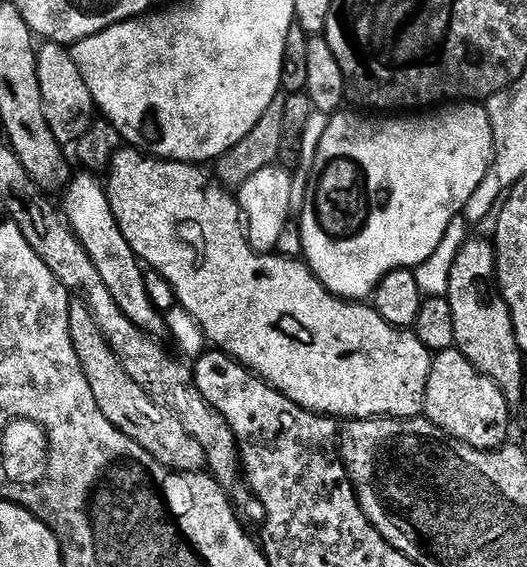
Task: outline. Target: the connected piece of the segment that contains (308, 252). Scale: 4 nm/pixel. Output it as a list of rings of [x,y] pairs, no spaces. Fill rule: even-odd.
[[[455,101],[450,105],[428,110],[426,113],[416,114],[419,115],[416,119],[399,119],[403,117],[362,119],[359,115],[343,114],[335,113],[330,116],[328,128],[321,137],[316,157],[312,161],[303,212],[298,216],[297,224],[300,237],[303,239],[302,258],[311,268],[311,272],[321,280],[325,290],[333,292],[341,299],[363,301],[374,296],[375,286],[389,273],[417,268],[425,261],[429,261],[429,257],[433,257],[433,249],[437,249],[437,245],[441,245],[441,237],[445,237],[445,229],[449,229],[449,225],[455,218],[462,216],[469,197],[473,197],[473,193],[477,193],[477,185],[481,185],[481,181],[485,181],[485,173],[491,167],[491,156],[495,146],[487,108],[475,101]]]

